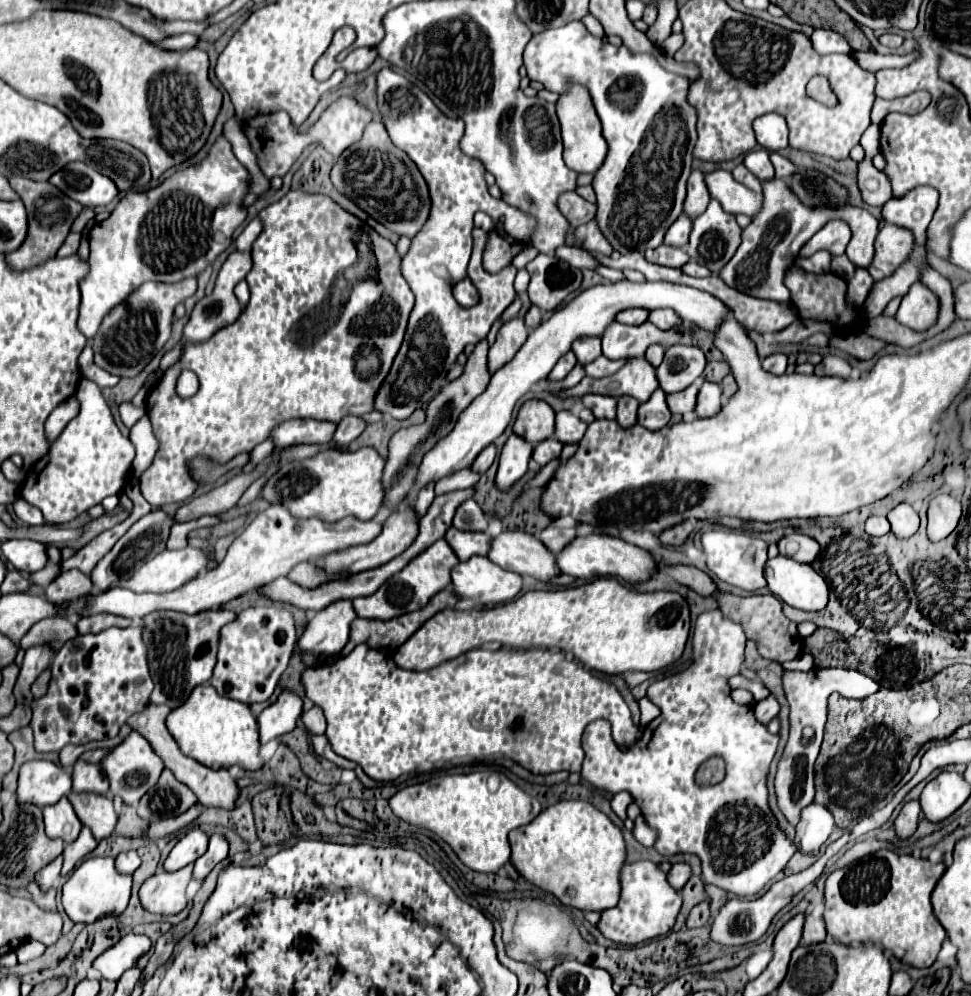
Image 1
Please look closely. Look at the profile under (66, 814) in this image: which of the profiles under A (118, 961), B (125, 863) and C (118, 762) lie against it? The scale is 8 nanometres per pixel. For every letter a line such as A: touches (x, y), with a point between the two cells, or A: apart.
A: apart
B: apart
C: apart

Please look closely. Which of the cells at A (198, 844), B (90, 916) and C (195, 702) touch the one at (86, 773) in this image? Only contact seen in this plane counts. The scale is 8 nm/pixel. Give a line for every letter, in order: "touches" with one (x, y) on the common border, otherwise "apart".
A: apart
B: apart
C: apart

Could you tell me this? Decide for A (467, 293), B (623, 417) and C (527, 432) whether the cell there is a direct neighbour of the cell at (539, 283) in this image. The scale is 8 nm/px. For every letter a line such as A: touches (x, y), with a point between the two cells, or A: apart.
A: apart
B: apart
C: apart

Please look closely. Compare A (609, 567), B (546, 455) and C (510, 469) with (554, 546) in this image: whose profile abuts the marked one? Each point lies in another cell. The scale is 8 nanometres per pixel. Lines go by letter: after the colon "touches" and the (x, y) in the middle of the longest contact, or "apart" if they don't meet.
A: touches (568, 543)
B: apart
C: apart

